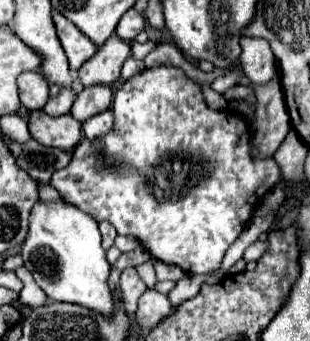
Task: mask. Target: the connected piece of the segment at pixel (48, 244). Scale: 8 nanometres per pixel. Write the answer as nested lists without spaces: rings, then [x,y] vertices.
[[[64,200],[38,202],[30,214],[30,230],[24,240],[22,258],[50,300],[80,304],[104,318],[114,316],[114,300],[108,288],[110,264],[100,244],[98,222],[82,210],[64,204]]]

